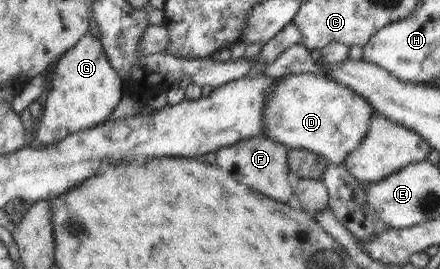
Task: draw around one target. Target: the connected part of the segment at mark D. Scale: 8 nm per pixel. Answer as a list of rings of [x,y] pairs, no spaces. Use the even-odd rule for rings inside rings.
[[[287,74],[278,78],[268,95],[262,111],[263,132],[288,149],[306,149],[330,165],[340,165],[366,136],[372,110],[365,98],[328,76]]]

